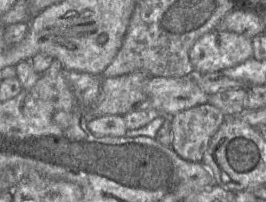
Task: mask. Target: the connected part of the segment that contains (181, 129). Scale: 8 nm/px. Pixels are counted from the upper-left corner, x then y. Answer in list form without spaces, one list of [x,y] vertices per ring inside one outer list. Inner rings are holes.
[[[209,102],[170,116],[170,146],[181,158],[201,162],[210,139],[225,118],[226,115]]]

